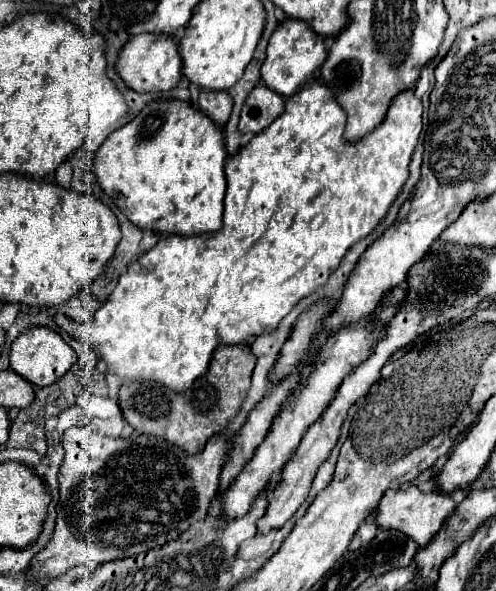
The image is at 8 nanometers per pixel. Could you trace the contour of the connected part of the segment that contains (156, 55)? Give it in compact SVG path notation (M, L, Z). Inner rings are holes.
M141 33L131 37L115 63L115 71L119 73L119 77L137 93L161 93L177 87L183 77L181 67L183 63L175 39L157 33Z

